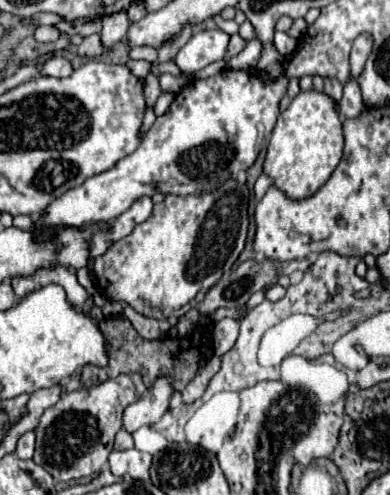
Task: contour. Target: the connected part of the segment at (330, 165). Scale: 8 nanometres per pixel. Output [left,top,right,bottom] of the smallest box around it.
[264,91,342,199]

